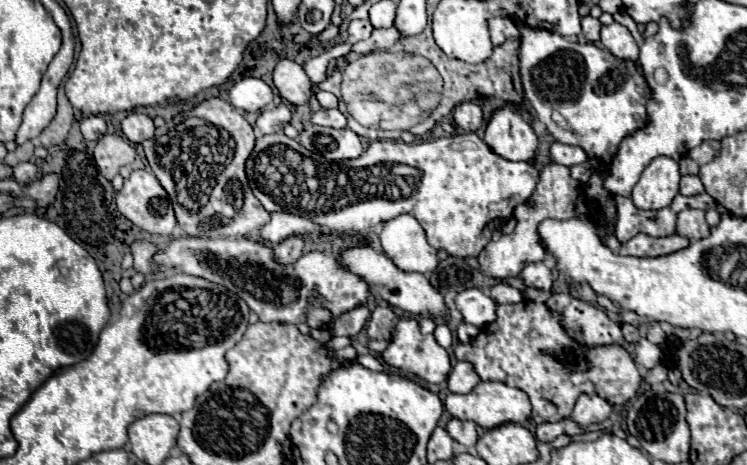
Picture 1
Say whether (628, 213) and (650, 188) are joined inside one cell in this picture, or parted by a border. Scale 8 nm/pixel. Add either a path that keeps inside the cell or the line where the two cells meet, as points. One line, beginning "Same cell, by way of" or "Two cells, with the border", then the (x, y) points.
Two cells, with the border (631, 198), (636, 208), (650, 211), (667, 208), (679, 193)

